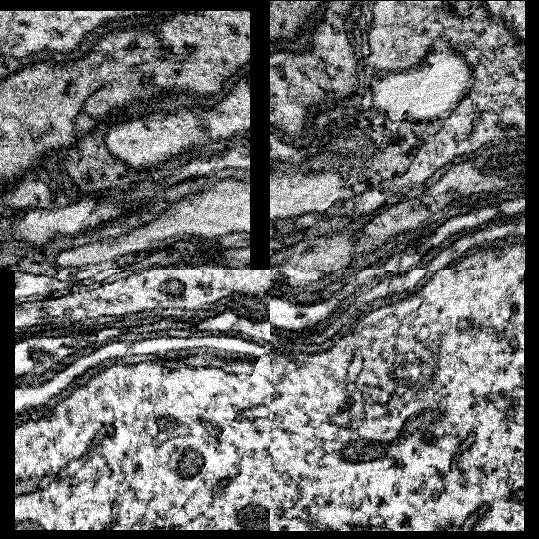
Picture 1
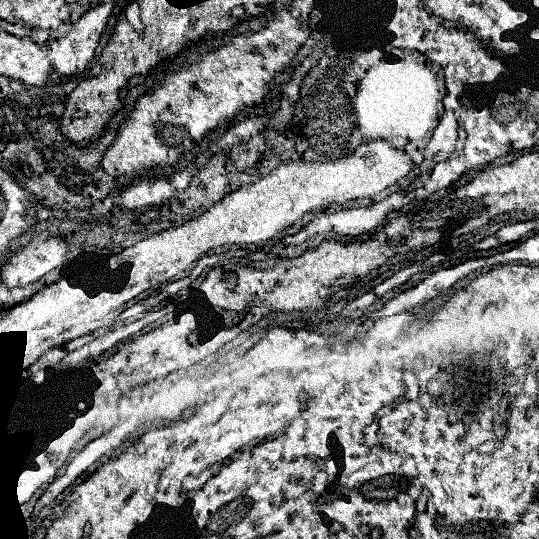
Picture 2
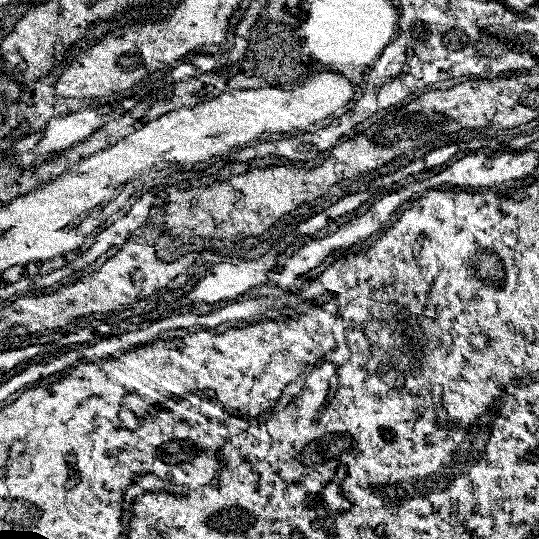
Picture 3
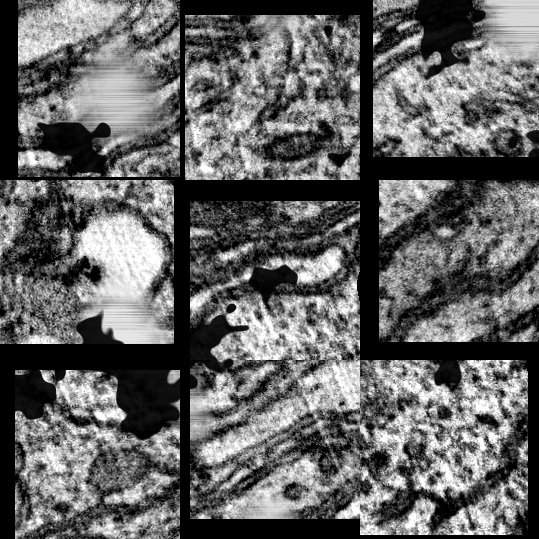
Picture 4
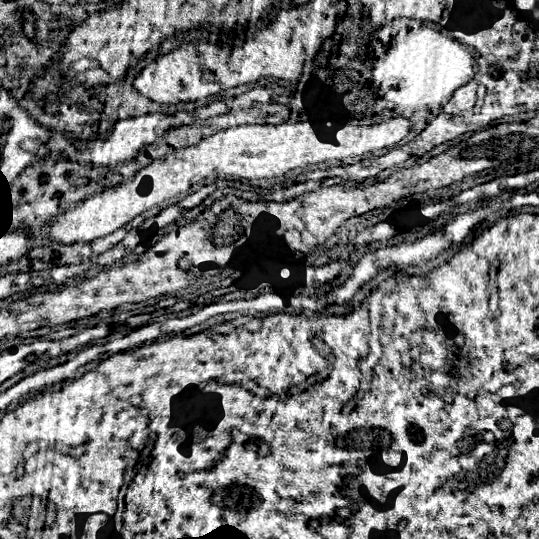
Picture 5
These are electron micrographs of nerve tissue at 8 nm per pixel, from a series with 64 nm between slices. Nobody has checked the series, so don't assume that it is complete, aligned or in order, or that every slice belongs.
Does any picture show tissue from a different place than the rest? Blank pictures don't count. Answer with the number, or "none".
none

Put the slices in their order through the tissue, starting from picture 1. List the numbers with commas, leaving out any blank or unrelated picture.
1, 4, 5, 3, 2

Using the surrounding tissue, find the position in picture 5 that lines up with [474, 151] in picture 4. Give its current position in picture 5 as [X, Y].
[162, 441]

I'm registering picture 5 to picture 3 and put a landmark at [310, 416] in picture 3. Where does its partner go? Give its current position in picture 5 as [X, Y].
[335, 407]

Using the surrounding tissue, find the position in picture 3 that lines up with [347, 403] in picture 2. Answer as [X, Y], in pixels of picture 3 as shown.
[274, 358]

